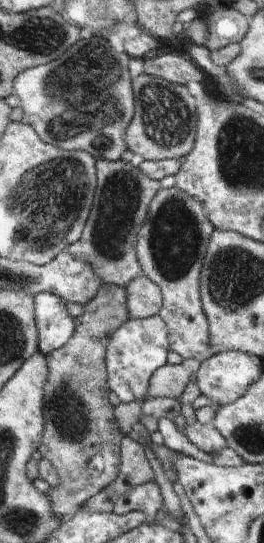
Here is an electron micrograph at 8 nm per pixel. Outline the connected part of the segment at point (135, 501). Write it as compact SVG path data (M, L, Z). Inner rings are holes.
M152 480L127 491L125 495L118 499L112 512L121 515L143 511L147 513L148 519L153 521L155 514L161 507L164 507L163 495L161 495L159 485Z

